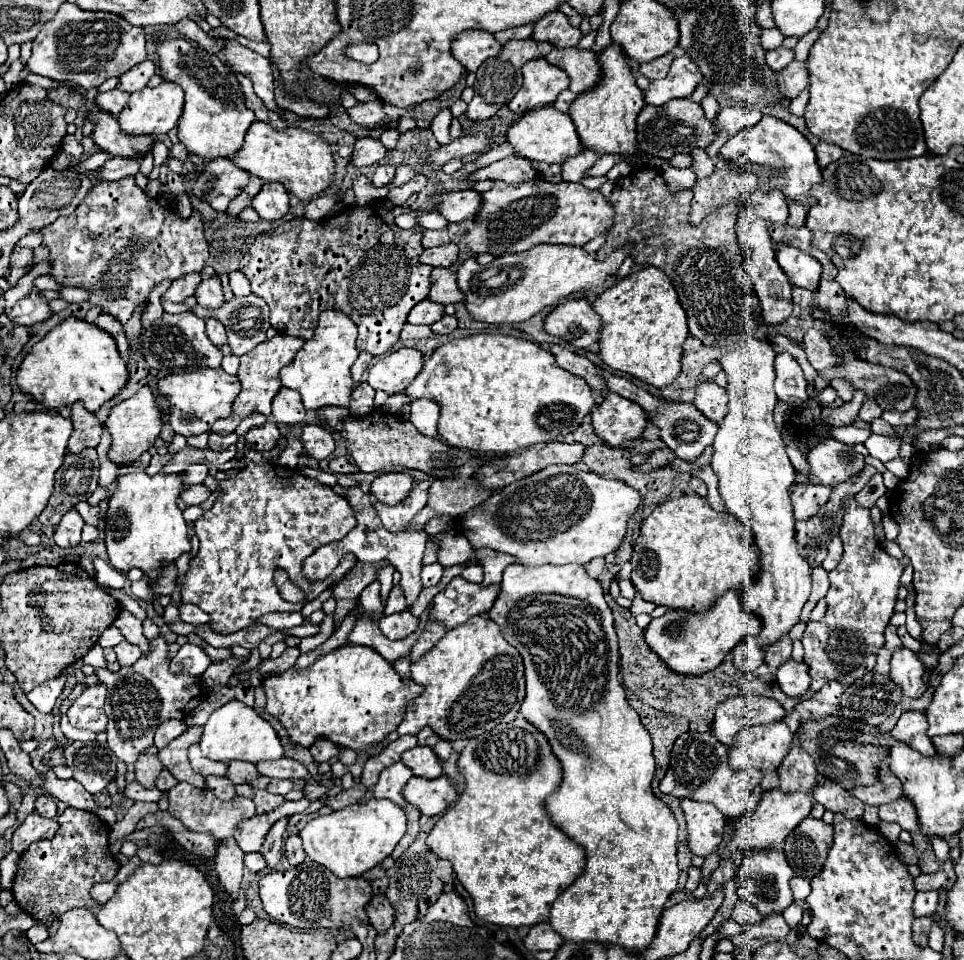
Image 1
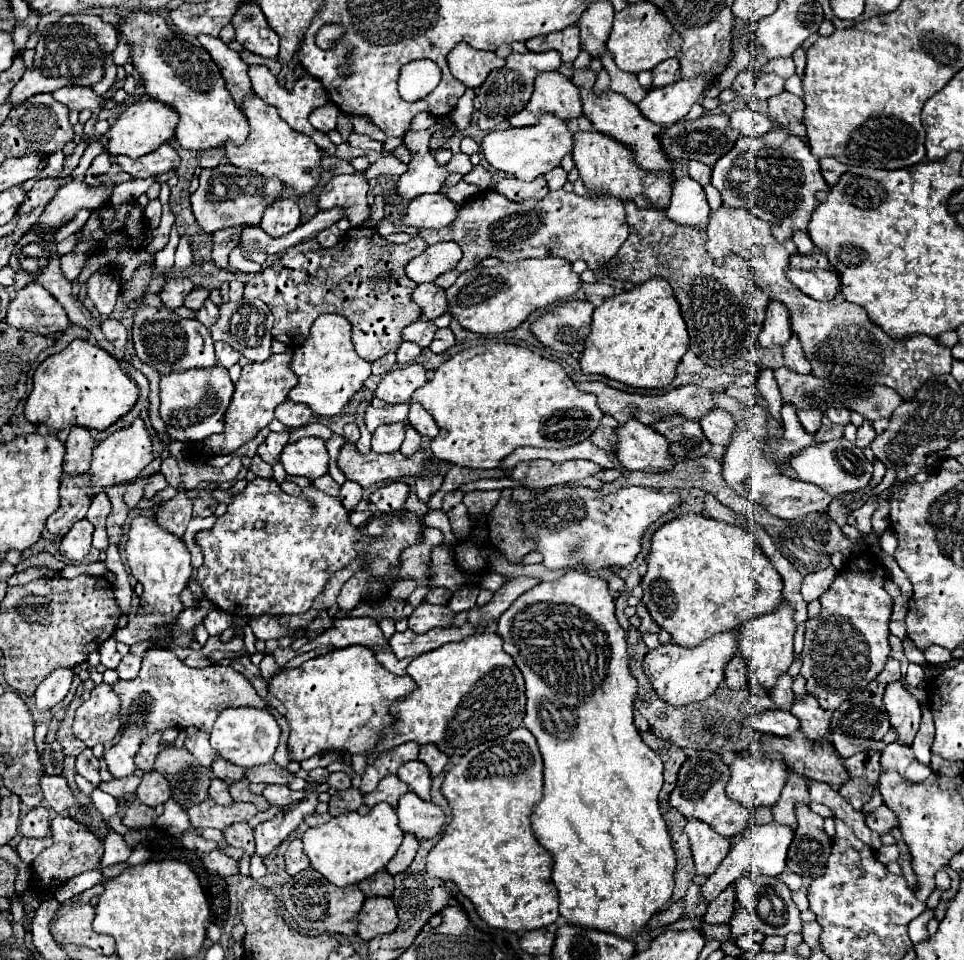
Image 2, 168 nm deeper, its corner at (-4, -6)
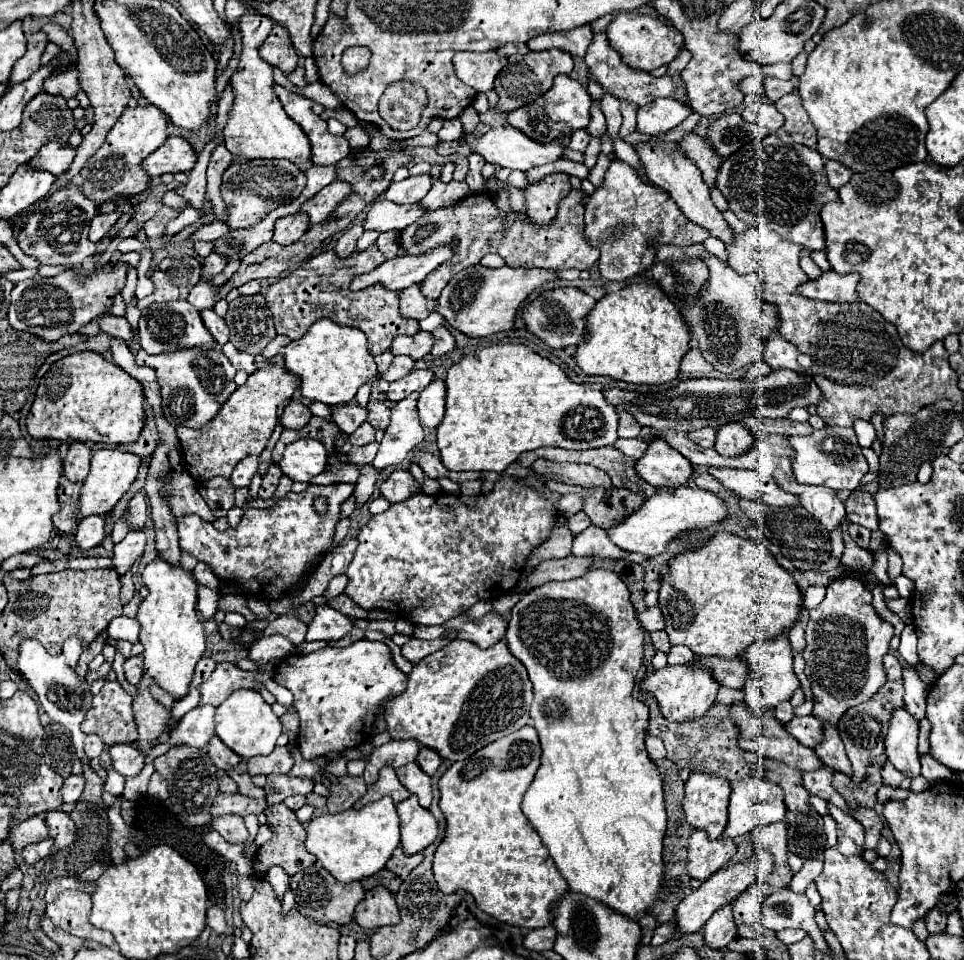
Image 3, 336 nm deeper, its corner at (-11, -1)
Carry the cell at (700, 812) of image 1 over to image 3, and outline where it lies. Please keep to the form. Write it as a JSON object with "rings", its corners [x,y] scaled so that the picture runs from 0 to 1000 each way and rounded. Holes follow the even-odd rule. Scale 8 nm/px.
{"rings":[[[720,866],[714,874],[714,911],[716,916],[732,918],[737,911],[747,907],[763,889],[759,874],[737,876],[730,866]]]}

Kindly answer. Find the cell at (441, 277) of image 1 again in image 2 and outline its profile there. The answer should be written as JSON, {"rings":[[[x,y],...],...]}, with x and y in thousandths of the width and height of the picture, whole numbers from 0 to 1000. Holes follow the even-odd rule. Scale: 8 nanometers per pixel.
{"rings":[[[445,294],[445,296],[435,296],[428,304],[428,313],[437,319],[439,329],[445,333],[455,331],[457,327],[462,327],[466,323],[466,315],[462,308],[462,302],[455,300],[453,296]]]}

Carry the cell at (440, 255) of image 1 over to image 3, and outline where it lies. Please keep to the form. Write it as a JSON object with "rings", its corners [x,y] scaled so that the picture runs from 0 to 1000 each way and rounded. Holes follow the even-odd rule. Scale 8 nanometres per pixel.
{"rings":[[[471,253],[454,257],[438,268],[415,266],[405,272],[398,272],[384,284],[376,284],[367,289],[367,293],[363,295],[363,301],[373,303],[384,297],[396,297],[405,303],[417,303],[429,295],[436,295],[448,280],[465,272],[469,266],[471,266]]]}

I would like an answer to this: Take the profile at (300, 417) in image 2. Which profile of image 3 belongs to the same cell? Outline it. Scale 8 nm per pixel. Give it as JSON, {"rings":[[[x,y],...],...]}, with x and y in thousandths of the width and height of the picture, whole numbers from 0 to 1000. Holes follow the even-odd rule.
{"rings":[[[301,418],[290,434],[290,443],[295,447],[313,447],[322,439],[322,426],[311,418]]]}

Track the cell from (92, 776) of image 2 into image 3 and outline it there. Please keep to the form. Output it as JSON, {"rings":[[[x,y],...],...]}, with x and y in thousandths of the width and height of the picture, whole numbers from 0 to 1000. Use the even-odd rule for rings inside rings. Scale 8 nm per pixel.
{"rings":[[[89,766],[89,774],[87,774],[87,782],[93,791],[98,789],[104,789],[104,784],[110,780],[108,772],[102,768],[102,766]]]}

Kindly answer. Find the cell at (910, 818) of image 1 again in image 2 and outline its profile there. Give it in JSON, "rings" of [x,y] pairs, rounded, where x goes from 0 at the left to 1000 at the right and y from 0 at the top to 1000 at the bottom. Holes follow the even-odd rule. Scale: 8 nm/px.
{"rings":[[[916,838],[916,840],[912,840],[908,846],[899,848],[899,858],[901,858],[901,863],[906,863],[908,867],[916,869],[916,867],[924,867],[926,863],[930,863],[930,860],[933,860],[933,854],[930,854],[930,848]]]}

